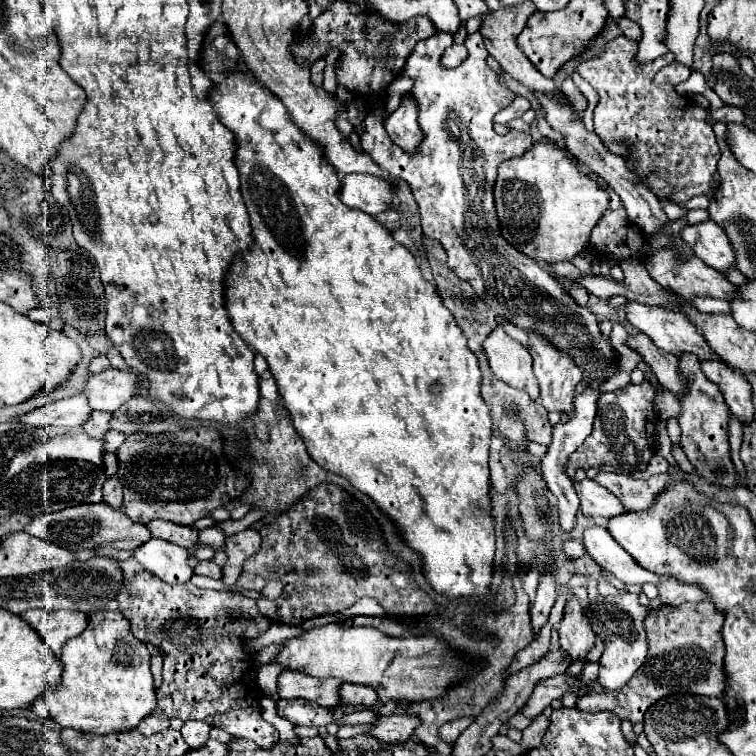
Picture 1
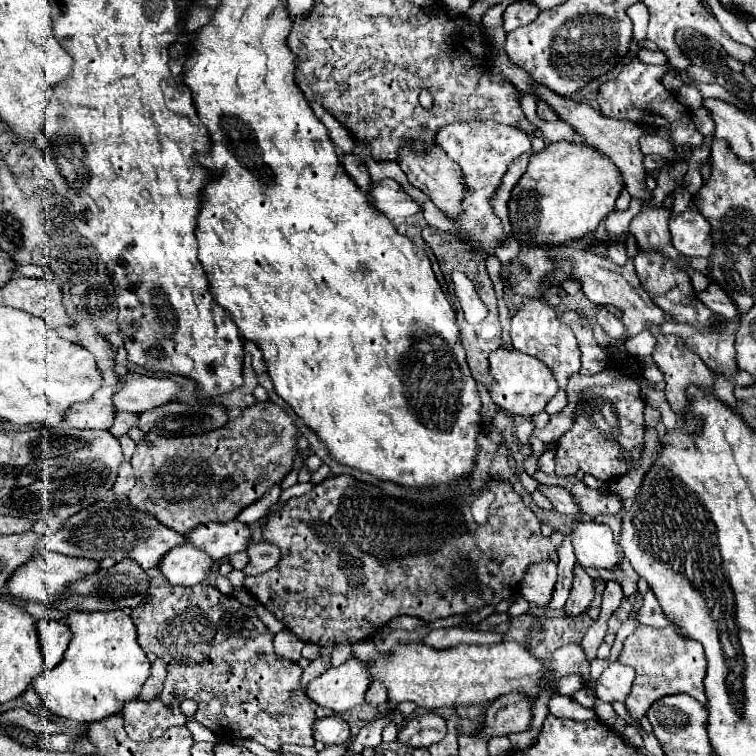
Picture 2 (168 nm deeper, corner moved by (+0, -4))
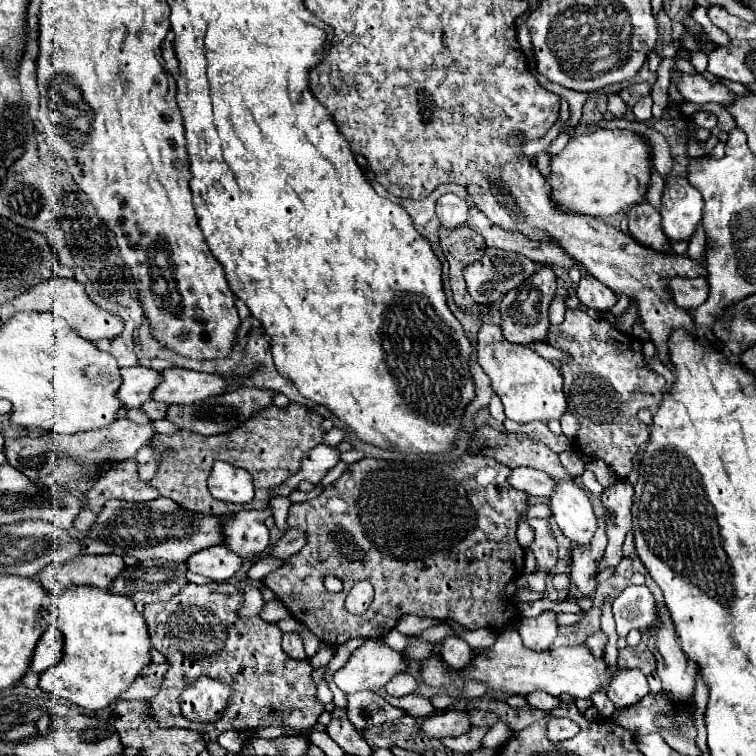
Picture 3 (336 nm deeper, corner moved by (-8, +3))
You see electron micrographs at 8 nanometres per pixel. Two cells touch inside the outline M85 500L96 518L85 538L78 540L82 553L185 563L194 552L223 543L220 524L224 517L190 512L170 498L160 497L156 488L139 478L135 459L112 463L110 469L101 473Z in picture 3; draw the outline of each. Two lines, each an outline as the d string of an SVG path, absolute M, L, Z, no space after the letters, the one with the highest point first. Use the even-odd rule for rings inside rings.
M131 459L112 463L110 469L102 472L95 486L87 493L85 505L93 513L98 513L111 499L146 502L158 497L160 494L156 488L141 481L137 472L137 463L135 459Z
M158 497L146 502L111 499L103 505L87 535L78 542L87 554L118 554L133 556L138 561L168 560L183 562L203 548L223 543L221 523L224 517L204 516L180 508L170 498Z

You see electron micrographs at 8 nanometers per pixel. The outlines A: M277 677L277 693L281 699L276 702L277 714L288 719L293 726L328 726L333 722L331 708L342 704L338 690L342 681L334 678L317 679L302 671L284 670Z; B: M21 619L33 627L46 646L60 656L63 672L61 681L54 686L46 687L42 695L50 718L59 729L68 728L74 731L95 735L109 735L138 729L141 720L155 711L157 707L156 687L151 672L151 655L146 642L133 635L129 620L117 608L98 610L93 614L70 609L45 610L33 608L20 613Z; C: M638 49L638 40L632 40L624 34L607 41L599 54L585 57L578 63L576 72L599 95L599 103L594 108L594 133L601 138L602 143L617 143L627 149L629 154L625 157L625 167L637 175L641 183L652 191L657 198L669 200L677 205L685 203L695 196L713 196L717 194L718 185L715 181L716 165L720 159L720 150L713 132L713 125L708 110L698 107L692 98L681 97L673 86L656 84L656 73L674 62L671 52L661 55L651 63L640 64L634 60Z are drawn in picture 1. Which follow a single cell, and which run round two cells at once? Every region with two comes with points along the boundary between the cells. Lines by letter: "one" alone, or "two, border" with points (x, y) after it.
A: two, border (281, 699), (292, 697), (305, 698), (330, 709)
B: two, border (90, 614), (88, 624), (79, 634), (70, 638), (60, 648), (60, 655)
C: one

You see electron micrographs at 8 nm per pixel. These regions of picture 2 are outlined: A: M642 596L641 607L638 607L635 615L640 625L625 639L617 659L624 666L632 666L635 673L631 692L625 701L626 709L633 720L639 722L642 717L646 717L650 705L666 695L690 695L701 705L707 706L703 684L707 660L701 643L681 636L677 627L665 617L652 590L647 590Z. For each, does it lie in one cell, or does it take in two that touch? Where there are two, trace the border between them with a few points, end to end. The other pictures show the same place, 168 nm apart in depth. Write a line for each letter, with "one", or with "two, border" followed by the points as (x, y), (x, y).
A: two, border (669, 624), (660, 628), (646, 624), (640, 625)

